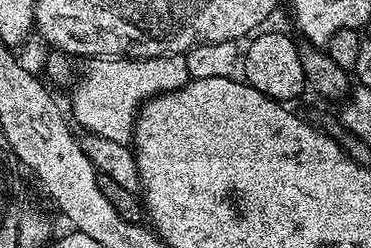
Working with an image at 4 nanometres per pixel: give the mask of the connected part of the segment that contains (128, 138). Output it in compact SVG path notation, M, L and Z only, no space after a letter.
M170 54L164 58L95 58L88 63L89 66L85 71L80 74L76 79L77 87L73 90L73 114L71 110L71 118L78 127L79 125L85 129L85 132L88 132L90 135L102 138L103 140L111 140L115 144L121 144L123 146L129 146L133 140L133 126L137 122L137 116L142 106L151 98L156 98L159 94L166 94L172 90L179 90L181 87L186 86L191 80L189 77L189 69L187 68L187 60L185 59L184 54Z

